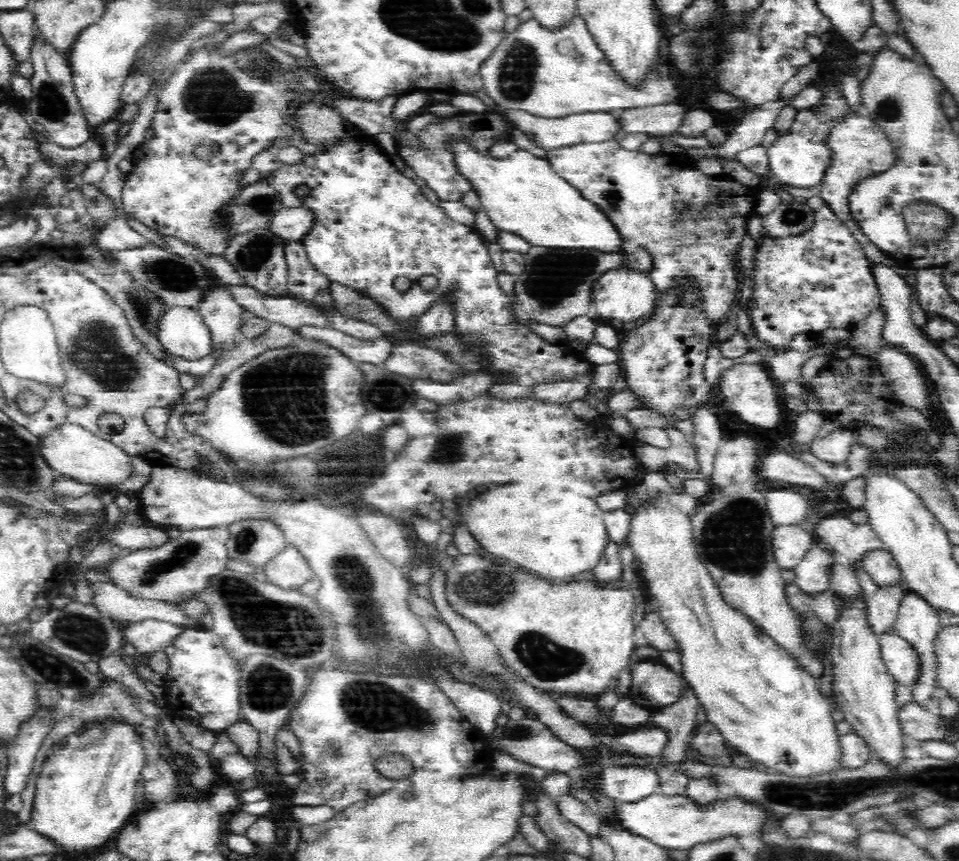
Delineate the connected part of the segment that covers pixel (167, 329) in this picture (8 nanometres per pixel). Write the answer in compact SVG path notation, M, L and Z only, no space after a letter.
M170 307L160 320L160 341L184 359L205 357L215 351L214 337L196 308Z

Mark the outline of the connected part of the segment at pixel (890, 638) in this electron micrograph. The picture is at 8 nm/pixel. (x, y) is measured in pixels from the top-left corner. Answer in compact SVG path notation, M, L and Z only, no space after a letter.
M886 632L878 636L881 659L888 672L902 686L914 686L922 678L922 657L914 645L900 635Z

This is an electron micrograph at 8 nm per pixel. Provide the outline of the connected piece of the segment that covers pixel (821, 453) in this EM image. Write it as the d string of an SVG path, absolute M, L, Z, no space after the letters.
M834 431L824 439L815 439L808 448L807 454L818 462L825 462L830 466L838 466L848 458L849 445L854 442L854 436L847 431Z

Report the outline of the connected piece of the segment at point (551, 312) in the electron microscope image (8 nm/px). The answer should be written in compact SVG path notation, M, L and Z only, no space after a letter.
M532 247L524 254L524 264L518 274L513 274L509 296L509 318L515 326L528 328L534 324L564 327L573 318L593 313L589 288L605 272L622 264L626 254L597 254L584 250L559 250L559 248Z

